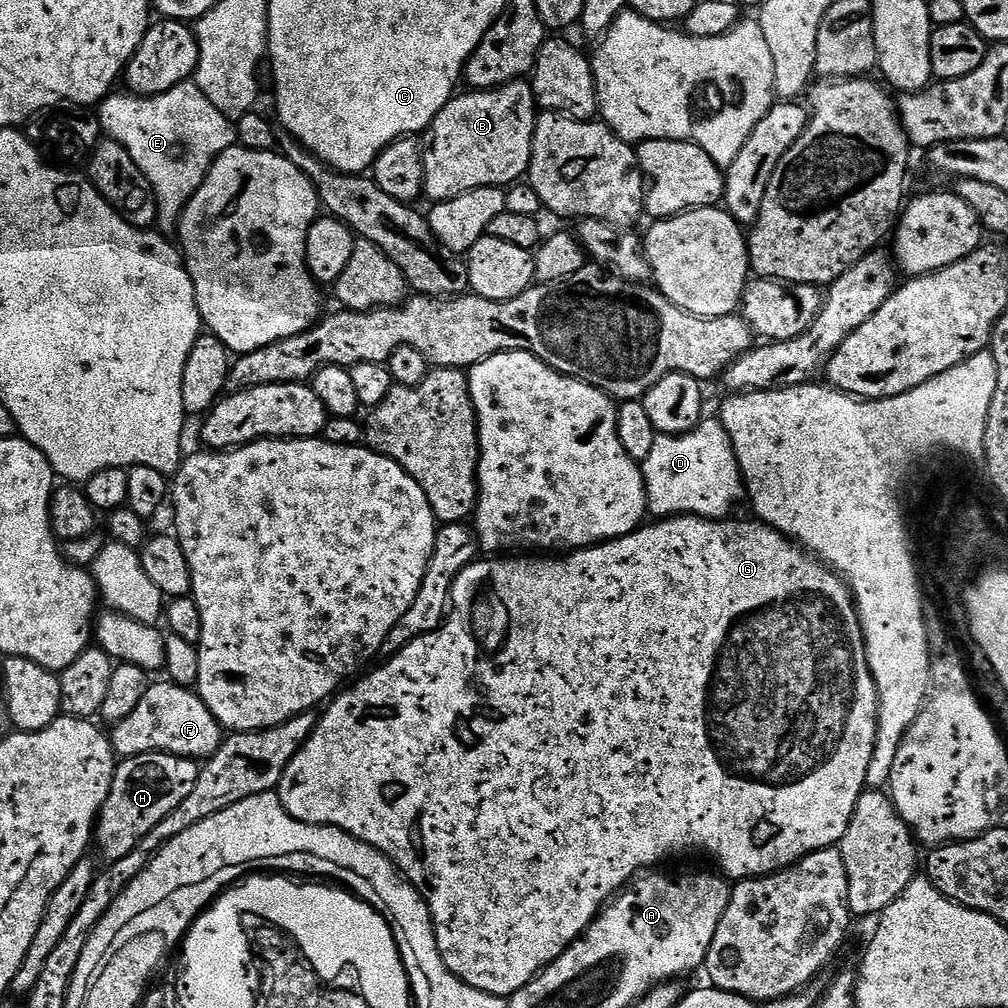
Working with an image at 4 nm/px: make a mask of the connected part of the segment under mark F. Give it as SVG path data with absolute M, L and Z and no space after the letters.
M171 682L163 683L149 683L138 706L131 708L125 715L128 717L110 732L112 751L125 757L140 756L144 752L169 752L171 756L189 758L213 756L226 736L225 729L220 727L206 702L202 702L193 689Z

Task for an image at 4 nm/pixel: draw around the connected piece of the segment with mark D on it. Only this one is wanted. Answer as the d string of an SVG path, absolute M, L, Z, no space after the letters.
M717 417L701 419L692 432L682 436L658 434L649 457L641 463L644 485L647 488L649 513L656 518L670 518L674 515L696 515L704 519L725 519L732 508L747 497L747 486L734 454L733 443L725 427Z

